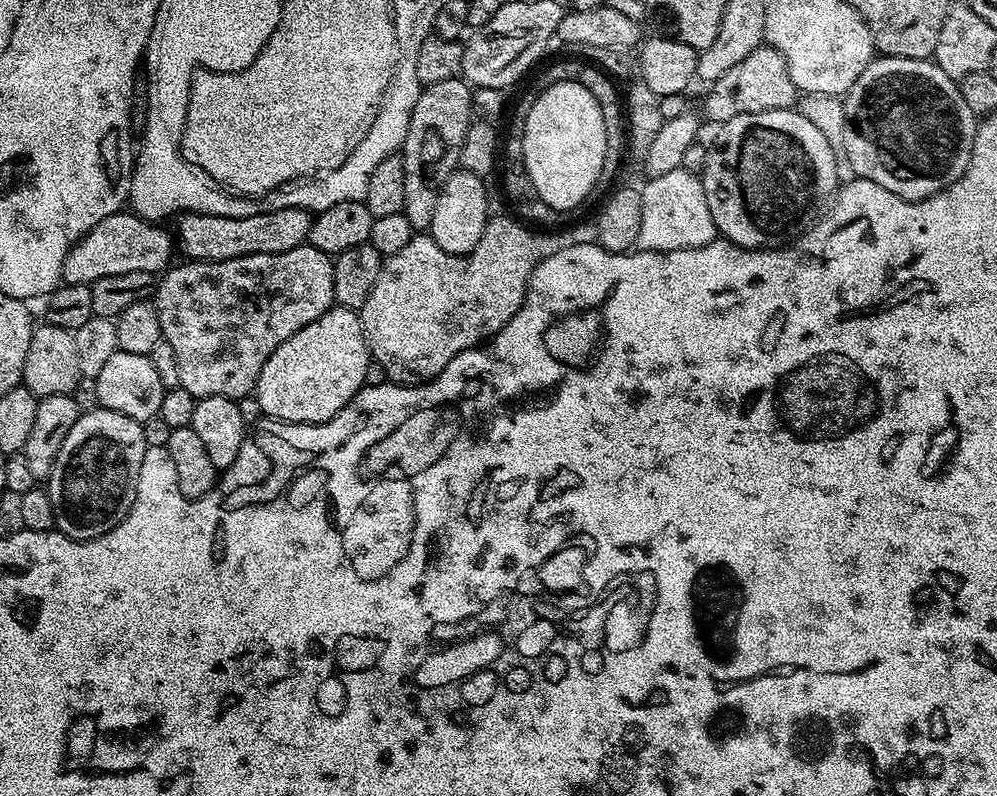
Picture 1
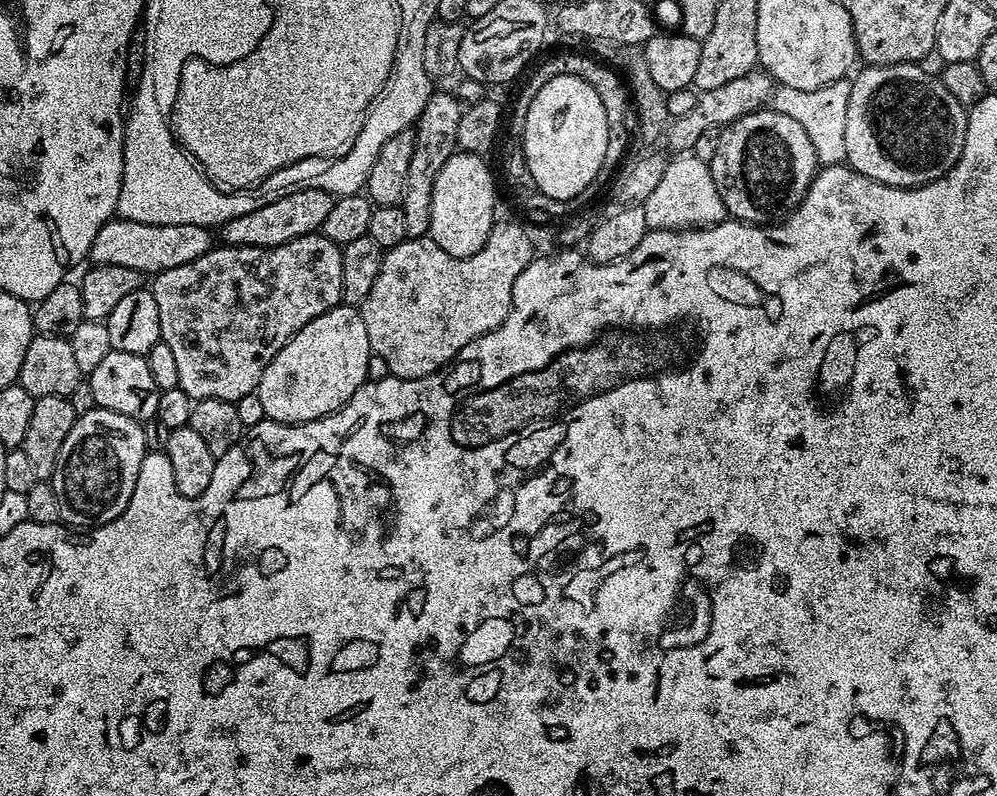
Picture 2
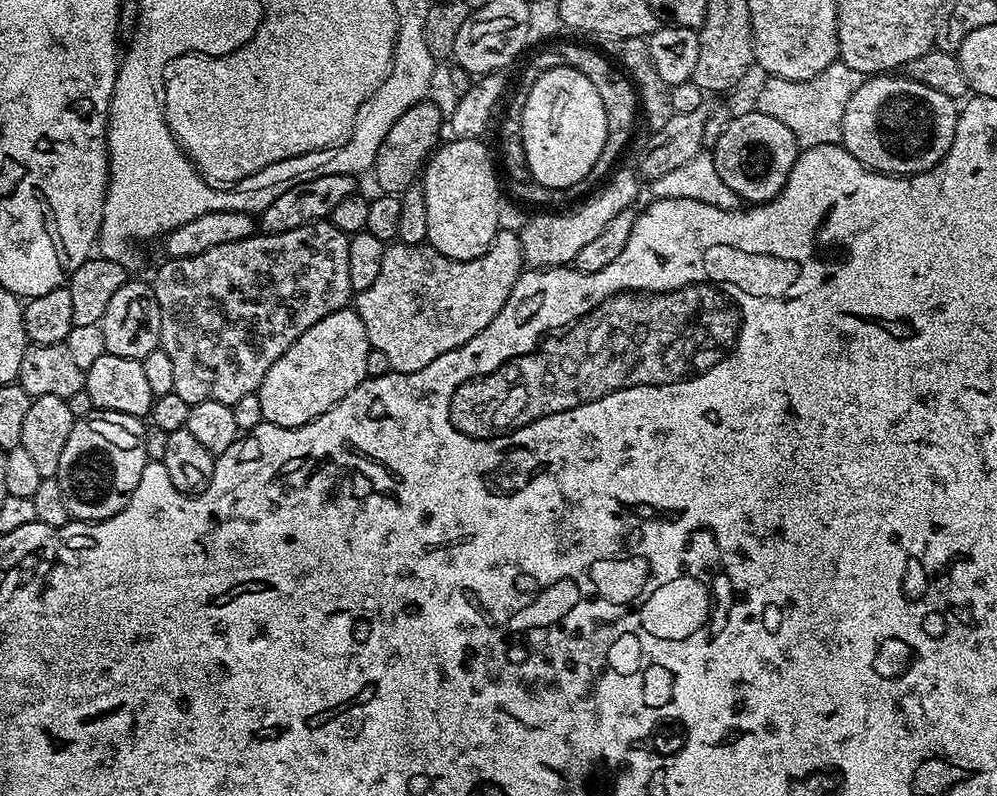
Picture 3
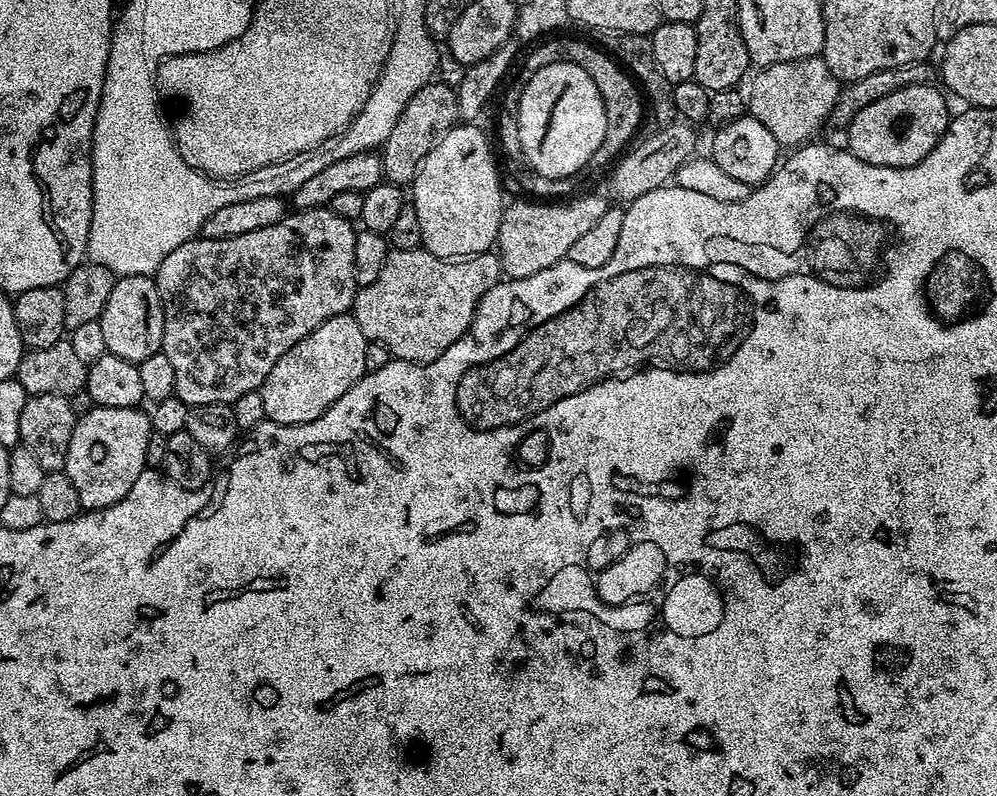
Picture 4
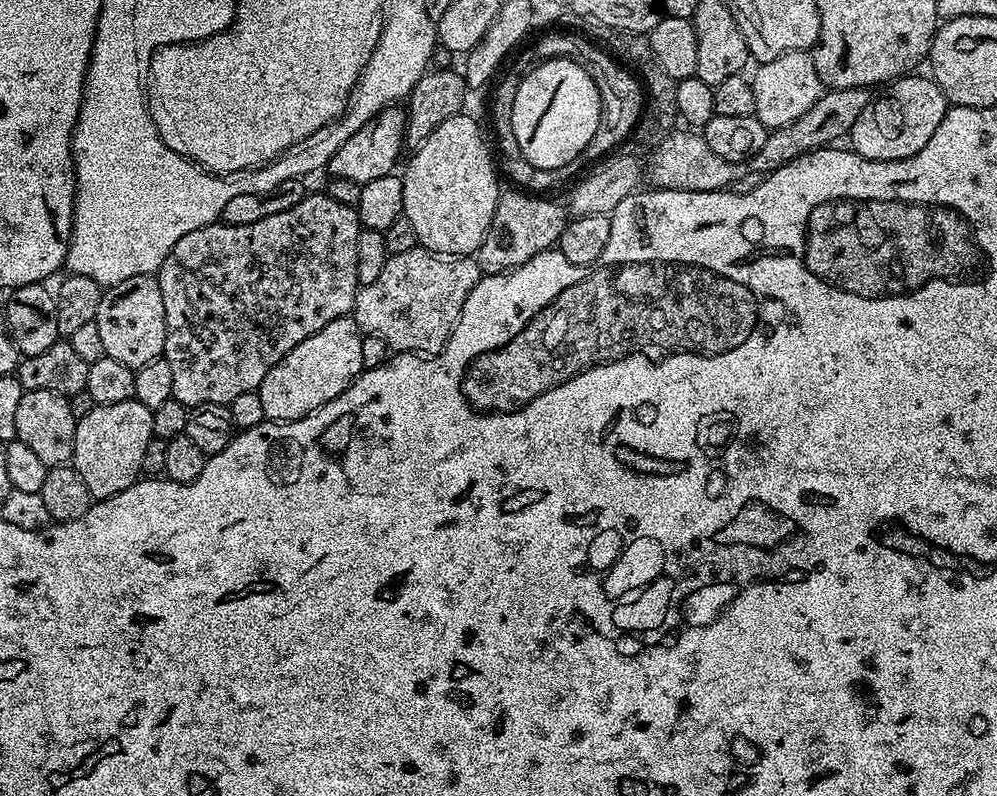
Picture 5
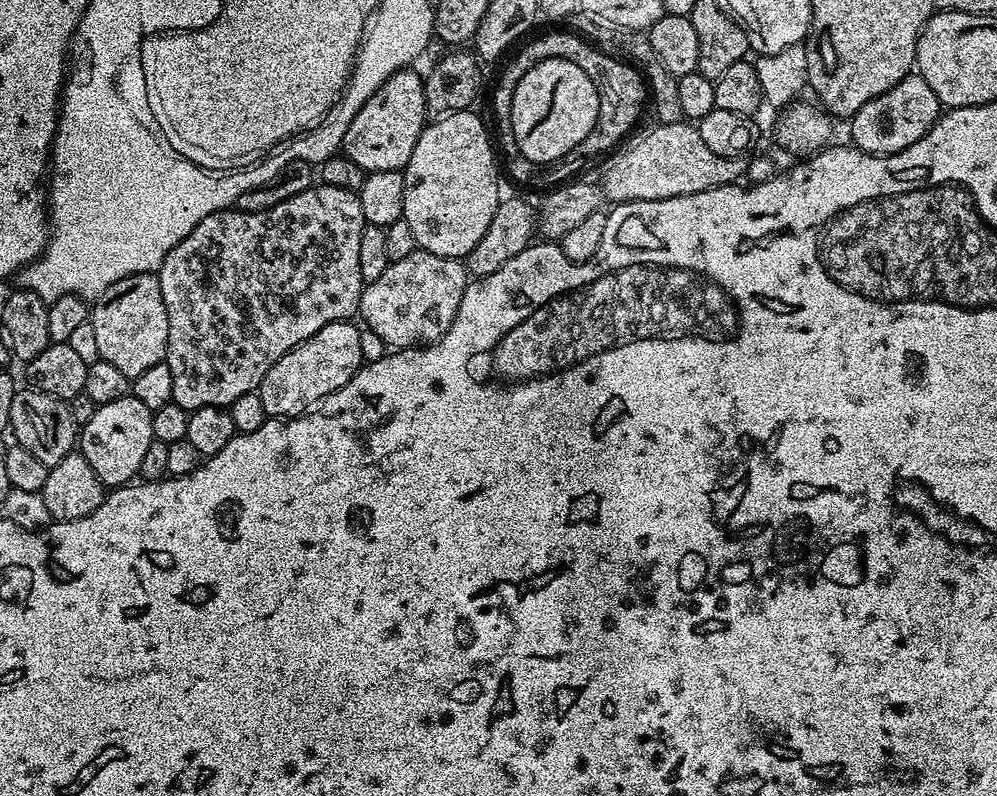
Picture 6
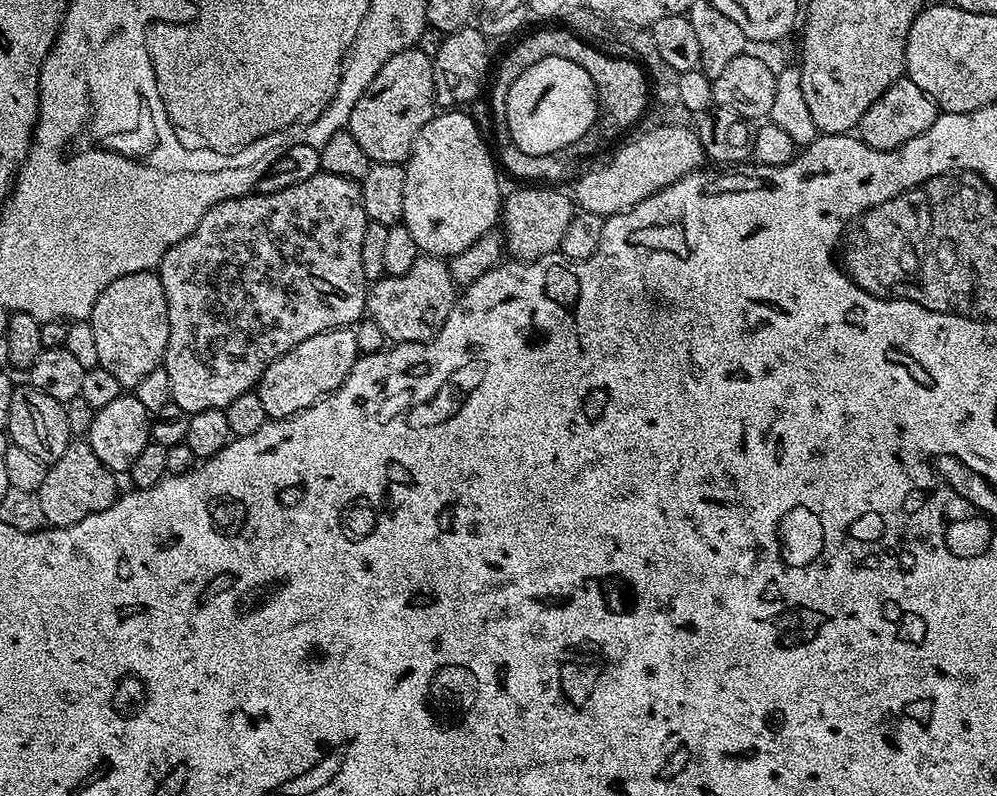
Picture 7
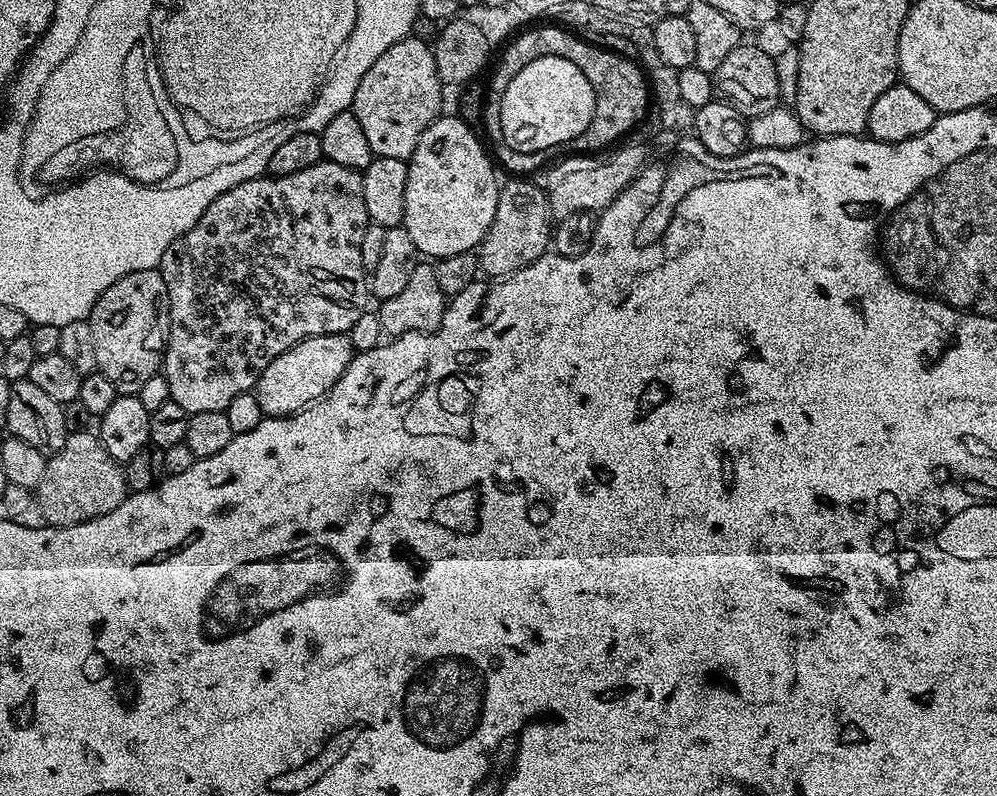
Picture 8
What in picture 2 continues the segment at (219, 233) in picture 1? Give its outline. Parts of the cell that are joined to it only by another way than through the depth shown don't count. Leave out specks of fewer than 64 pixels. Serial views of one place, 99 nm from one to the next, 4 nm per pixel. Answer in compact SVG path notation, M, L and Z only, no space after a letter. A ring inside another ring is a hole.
M307 188L294 190L294 194L286 194L286 198L278 198L275 202L266 202L259 210L246 214L242 218L234 218L222 226L224 232L223 243L231 246L258 246L259 248L273 248L282 246L294 238L309 236L312 232L320 232L322 222L326 222L330 214L330 206L334 197L331 192Z

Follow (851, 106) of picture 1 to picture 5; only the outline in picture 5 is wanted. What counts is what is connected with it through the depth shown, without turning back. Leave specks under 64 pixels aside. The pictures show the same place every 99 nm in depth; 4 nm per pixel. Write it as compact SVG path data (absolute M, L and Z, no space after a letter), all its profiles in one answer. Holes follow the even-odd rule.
M905 74L891 81L887 85L888 93L877 100L875 97L858 114L850 133L851 151L867 160L904 160L934 138L934 130L938 130L950 105L935 79L916 75Z

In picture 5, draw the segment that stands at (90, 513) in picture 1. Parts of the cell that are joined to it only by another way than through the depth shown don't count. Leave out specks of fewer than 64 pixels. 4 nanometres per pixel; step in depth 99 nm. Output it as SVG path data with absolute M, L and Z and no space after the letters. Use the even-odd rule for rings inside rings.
M135 398L117 404L98 404L76 422L71 467L86 482L86 490L96 500L105 500L131 484L141 475L142 457L153 440L152 409Z

